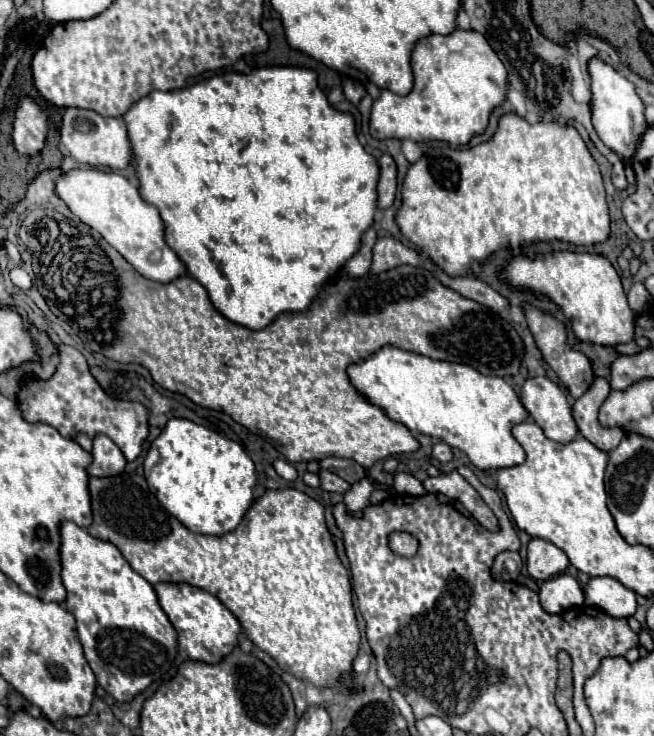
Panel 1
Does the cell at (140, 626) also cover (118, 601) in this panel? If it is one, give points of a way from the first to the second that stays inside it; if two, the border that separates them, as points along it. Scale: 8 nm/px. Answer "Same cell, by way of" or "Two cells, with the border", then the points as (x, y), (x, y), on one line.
Same cell, by way of (136, 618), (123, 623)

